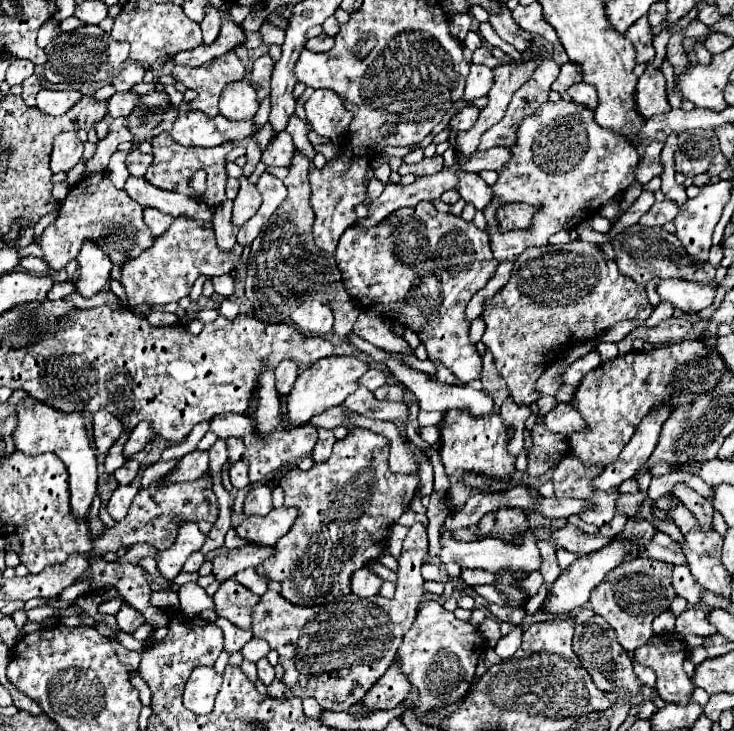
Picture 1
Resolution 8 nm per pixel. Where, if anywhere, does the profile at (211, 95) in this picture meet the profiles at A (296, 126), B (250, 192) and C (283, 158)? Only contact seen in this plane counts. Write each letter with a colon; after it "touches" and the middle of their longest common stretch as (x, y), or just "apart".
A: apart
B: apart
C: apart

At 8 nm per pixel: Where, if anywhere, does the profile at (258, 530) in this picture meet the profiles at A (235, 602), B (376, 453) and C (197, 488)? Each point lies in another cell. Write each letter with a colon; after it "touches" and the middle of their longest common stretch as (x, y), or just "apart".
A: apart
B: touches (291, 525)
C: apart

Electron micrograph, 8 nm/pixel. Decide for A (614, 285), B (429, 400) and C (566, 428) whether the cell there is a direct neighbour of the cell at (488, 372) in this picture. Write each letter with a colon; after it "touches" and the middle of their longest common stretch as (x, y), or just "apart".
A: touches (499, 373)
B: touches (490, 397)
C: apart

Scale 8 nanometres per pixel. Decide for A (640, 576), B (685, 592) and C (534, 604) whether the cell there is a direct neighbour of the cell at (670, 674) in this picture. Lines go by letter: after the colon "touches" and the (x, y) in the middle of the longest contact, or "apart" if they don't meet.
A: touches (640, 646)
B: apart
C: apart

